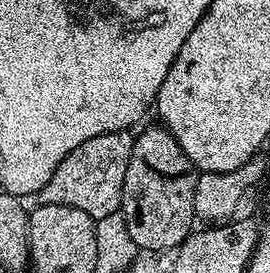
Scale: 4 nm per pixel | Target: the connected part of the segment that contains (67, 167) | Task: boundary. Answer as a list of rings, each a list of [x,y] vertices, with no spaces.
[[[121,130],[104,132],[100,136],[92,136],[92,140],[84,140],[80,148],[72,148],[72,152],[60,160],[56,172],[52,172],[52,180],[48,180],[48,184],[44,184],[36,195],[37,201],[80,208],[80,212],[88,212],[88,216],[96,220],[118,212],[124,192],[124,172],[128,172],[134,139],[135,135],[130,130]]]

